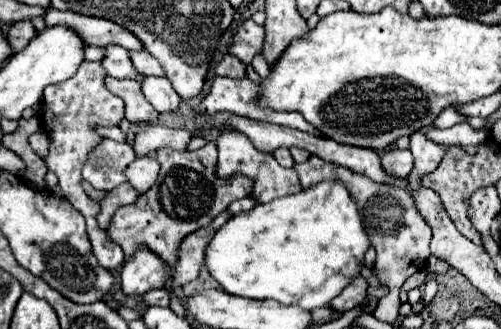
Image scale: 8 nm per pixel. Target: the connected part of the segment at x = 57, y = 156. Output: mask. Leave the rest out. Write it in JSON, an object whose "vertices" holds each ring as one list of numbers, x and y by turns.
{"vertices":[[83,62,83,66,79,66,77,74,69,80,63,80,59,84,51,84,45,88,43,92,43,100,41,100,41,110,39,110,39,122,43,124,43,130,49,134,49,154,45,158,45,166,47,170,55,172,59,178,59,188,65,196,65,200,69,200,87,220,87,234,89,240,93,244,93,254,99,260,99,264,111,272,115,272,123,260,125,254,121,250,119,244,115,244,105,230,99,228,97,224,97,214,99,214,99,204,95,200,91,200,87,196,87,192,81,186,81,170,87,162,87,154,101,144,103,136,99,136,95,132,97,126,119,126,119,122,123,120,123,110,125,104,119,96,115,96,113,92,107,90,105,86,105,78,107,72,101,66,101,62]]}

